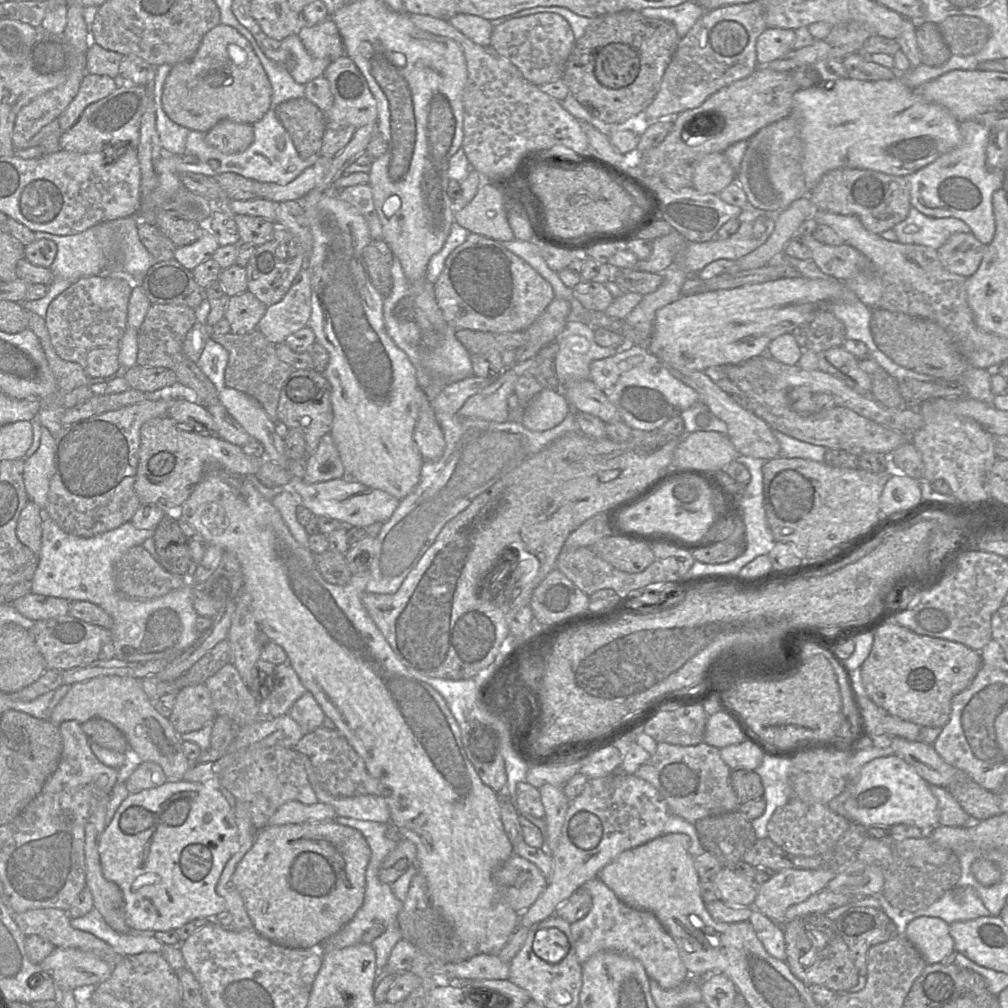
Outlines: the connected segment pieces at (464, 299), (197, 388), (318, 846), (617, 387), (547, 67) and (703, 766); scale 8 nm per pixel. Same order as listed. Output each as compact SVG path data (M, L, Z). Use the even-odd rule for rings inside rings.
M475 233L449 254L433 285L437 304L450 328L490 333L527 329L555 297L551 285L526 261L500 242Z
M152 304L138 329L137 364L172 370L182 385L193 390L192 396L203 406L218 403L219 391L195 362L183 352L182 346L189 330L197 323L194 309L183 305Z
M335 820L267 826L258 831L252 847L238 863L231 883L243 898L253 928L261 936L286 947L316 949L347 924L362 906L370 857L362 833Z
M629 346L613 356L590 364L590 380L616 407L622 422L633 431L656 431L672 417L701 402L699 394L671 375L645 347Z
M537 13L514 18L493 28L490 46L500 57L508 60L529 83L541 86L561 80L565 63L576 39L570 24L554 13Z
M659 742L650 759L635 776L651 783L665 799L671 814L695 825L705 817L738 811L740 802L730 781L731 768L723 761L720 749L704 742L680 746Z

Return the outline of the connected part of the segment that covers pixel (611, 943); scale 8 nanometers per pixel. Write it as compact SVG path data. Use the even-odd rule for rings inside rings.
M598 877L587 881L582 889L592 898L591 910L584 918L570 924L575 953L581 965L600 951L614 951L639 960L649 979L655 980L663 989L678 987L690 977L675 941L652 913L626 905Z

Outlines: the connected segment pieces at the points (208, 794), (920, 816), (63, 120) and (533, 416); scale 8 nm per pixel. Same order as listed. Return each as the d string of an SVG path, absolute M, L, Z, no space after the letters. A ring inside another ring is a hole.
M167 781L161 786L129 794L117 809L111 822L106 826L99 841L99 855L104 877L116 883L123 894L126 921L132 931L176 930L197 918L215 918L225 909L225 899L217 894L216 886L222 871L238 849L238 826L234 810L222 795L218 785L187 781Z
M896 755L878 757L866 764L844 807L849 820L866 827L904 822L922 830L931 830L939 825L938 802L930 784L914 767Z
M86 73L79 91L58 118L62 132L72 128L86 107L110 95L119 86L119 81L107 75Z
M542 389L530 402L522 418L522 425L542 432L560 424L570 412L570 405L560 390Z

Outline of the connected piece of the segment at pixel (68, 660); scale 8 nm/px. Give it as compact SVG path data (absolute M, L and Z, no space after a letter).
M70 615L41 620L28 631L43 655L47 668L60 671L85 666L99 660L102 646L112 641L110 629L87 623Z

